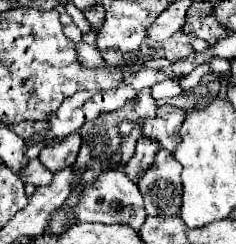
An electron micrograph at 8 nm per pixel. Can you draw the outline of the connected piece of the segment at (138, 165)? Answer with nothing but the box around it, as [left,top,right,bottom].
[124,138,160,182]

